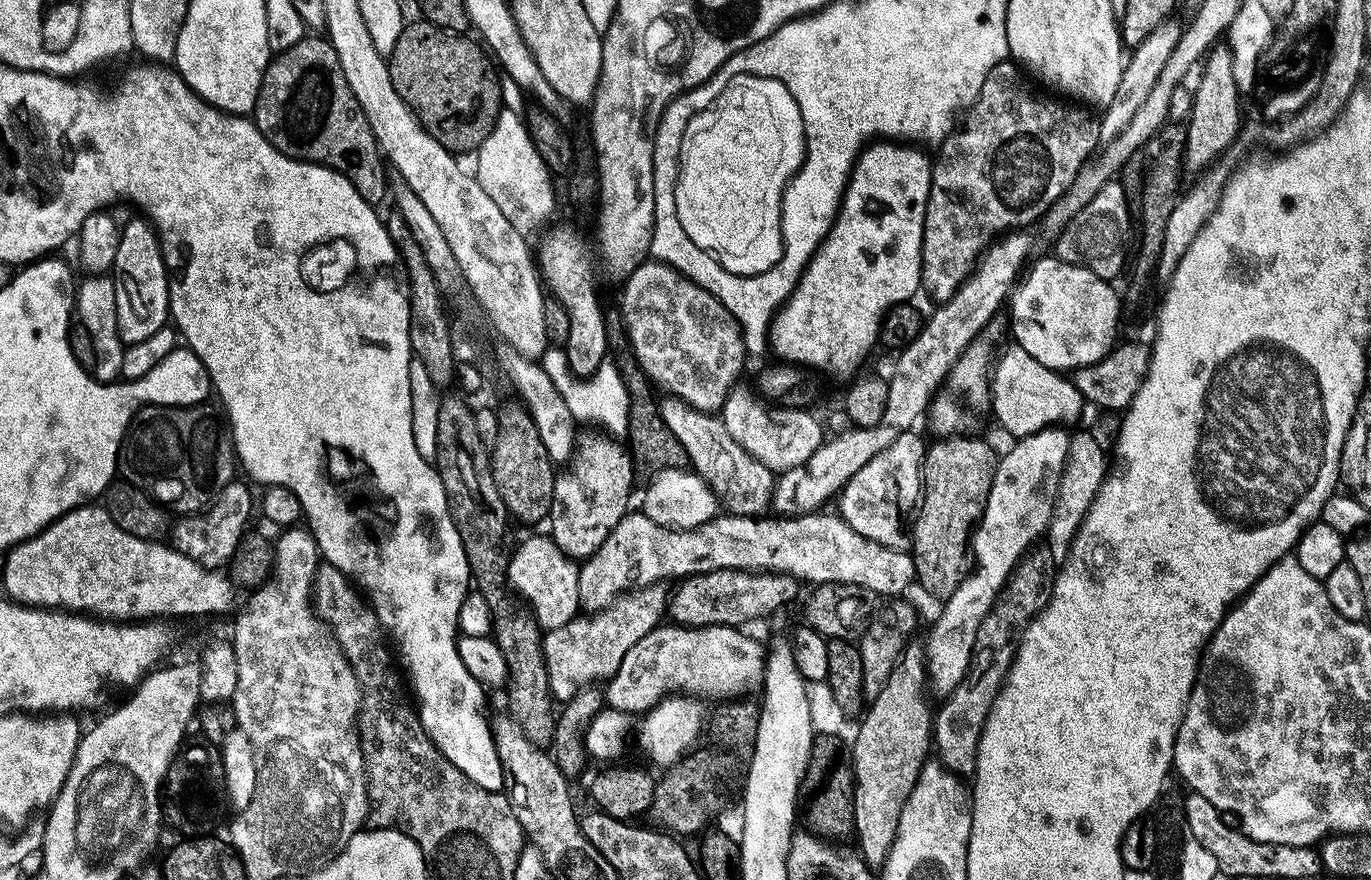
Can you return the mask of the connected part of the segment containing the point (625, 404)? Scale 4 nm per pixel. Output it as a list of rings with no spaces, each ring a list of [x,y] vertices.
[[[550,348],[542,361],[543,368],[554,382],[556,390],[564,398],[573,418],[577,423],[590,422],[598,424],[613,439],[627,439],[629,430],[629,392],[622,382],[621,374],[617,370],[615,361],[607,360],[592,377],[581,378],[575,376],[571,365],[567,361],[556,362],[556,350]]]

